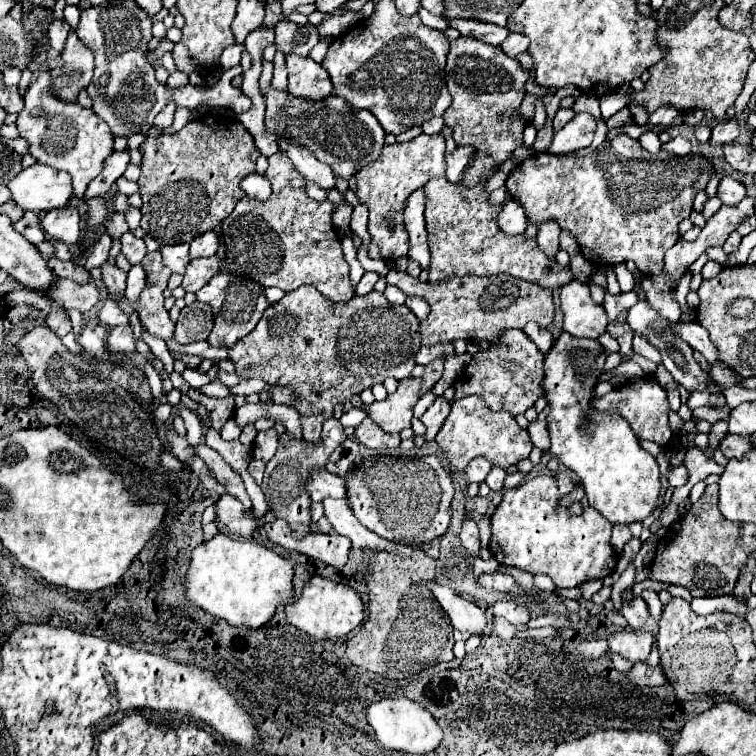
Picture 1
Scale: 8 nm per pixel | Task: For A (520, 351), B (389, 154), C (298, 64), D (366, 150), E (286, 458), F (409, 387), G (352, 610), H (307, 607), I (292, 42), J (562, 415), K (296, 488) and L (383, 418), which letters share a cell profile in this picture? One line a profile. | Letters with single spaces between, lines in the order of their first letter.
A
B
C
D
E K
F L
G H
I
J

